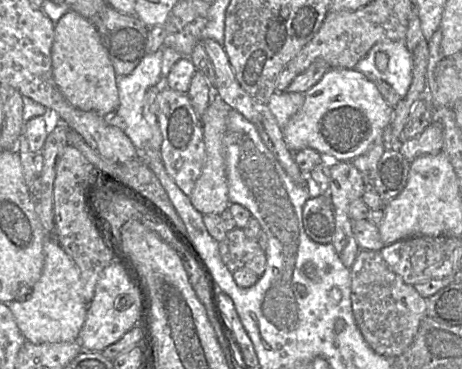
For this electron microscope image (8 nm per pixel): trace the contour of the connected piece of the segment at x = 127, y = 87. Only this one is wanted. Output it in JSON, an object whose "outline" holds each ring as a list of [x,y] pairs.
{"outline":[[[161,46],[156,52],[147,53],[130,74],[126,76],[117,75],[119,105],[113,114],[104,117],[108,124],[120,128],[138,150],[145,149],[145,144],[152,135],[151,128],[144,119],[142,111],[148,89],[152,86],[162,86],[165,83],[165,78],[161,75],[162,54],[163,49]]]}

